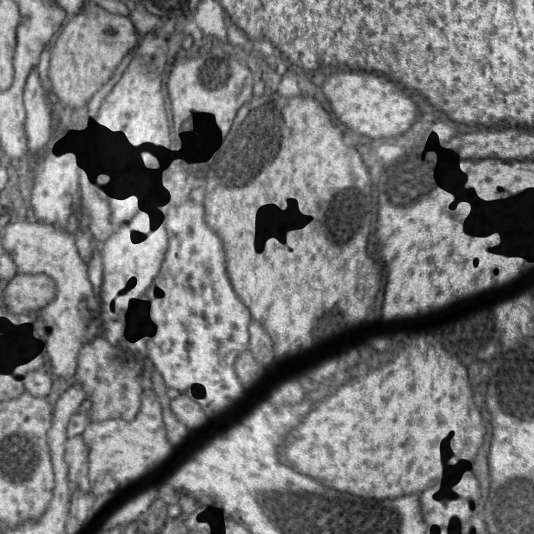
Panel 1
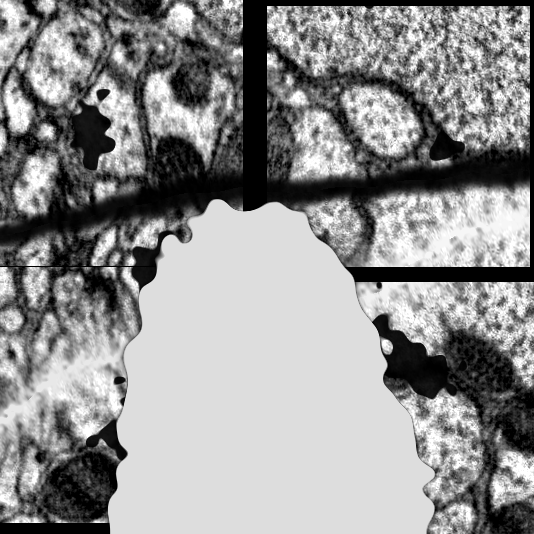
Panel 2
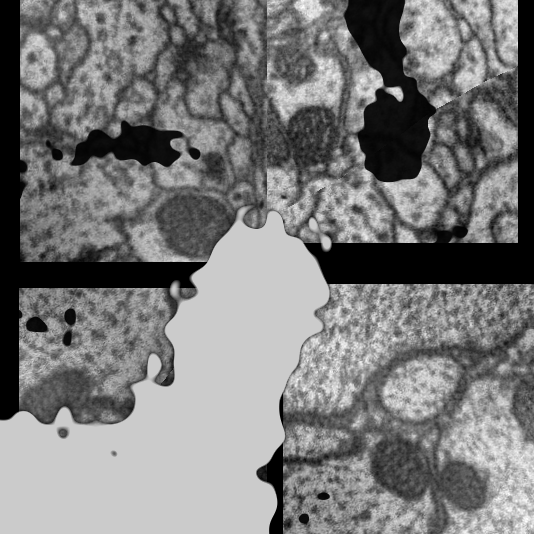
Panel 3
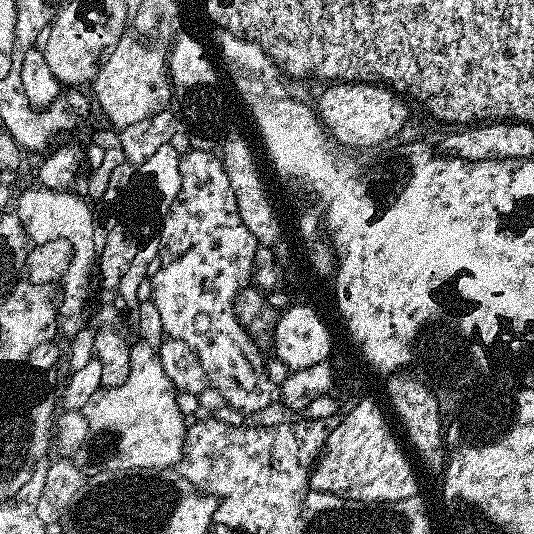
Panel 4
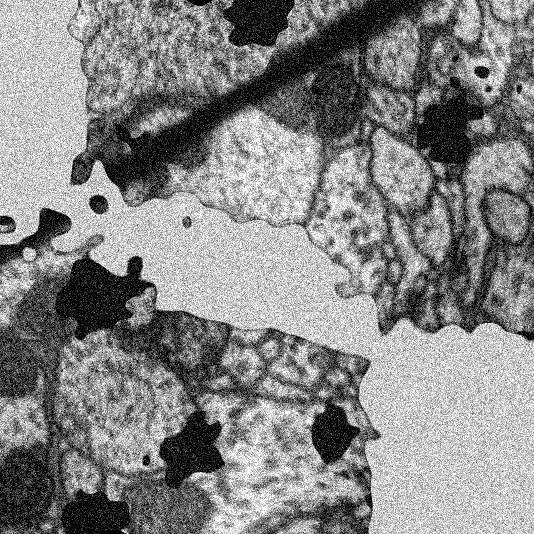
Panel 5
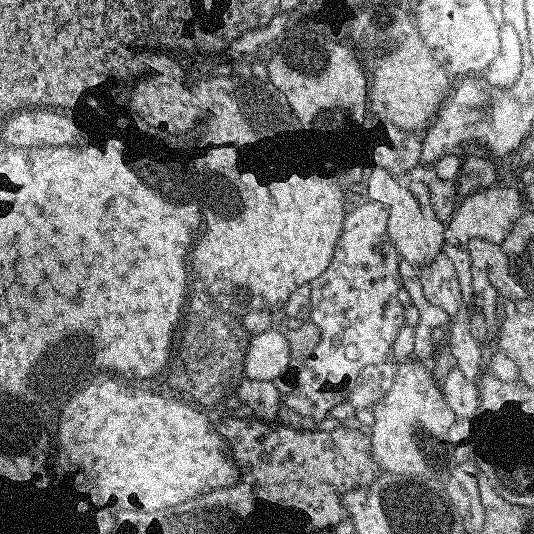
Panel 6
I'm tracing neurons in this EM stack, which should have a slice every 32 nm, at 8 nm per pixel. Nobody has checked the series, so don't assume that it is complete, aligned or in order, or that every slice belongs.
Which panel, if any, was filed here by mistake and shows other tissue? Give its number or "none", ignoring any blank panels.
none

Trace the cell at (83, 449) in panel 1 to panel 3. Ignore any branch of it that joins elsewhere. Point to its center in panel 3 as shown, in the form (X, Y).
(240, 152)

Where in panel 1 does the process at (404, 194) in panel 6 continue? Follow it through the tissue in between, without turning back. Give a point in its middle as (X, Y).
(132, 255)

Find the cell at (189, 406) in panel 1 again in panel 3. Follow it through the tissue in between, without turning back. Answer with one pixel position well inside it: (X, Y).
(135, 105)

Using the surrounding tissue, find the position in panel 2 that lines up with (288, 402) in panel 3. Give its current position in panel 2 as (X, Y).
(518, 139)

